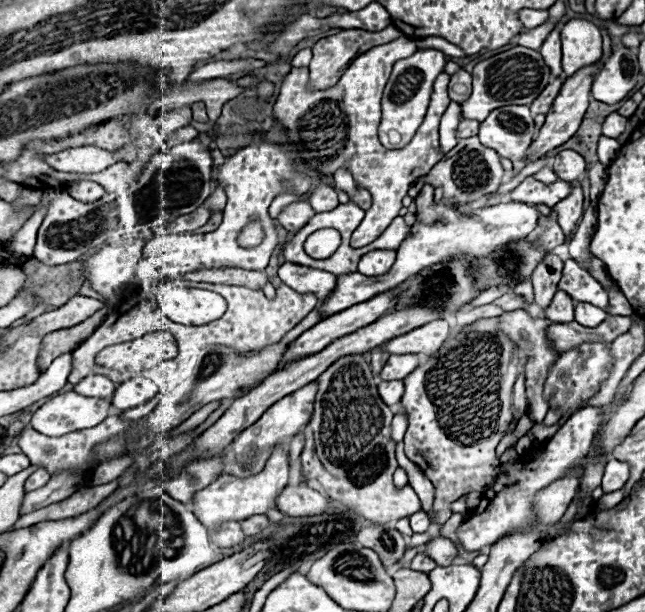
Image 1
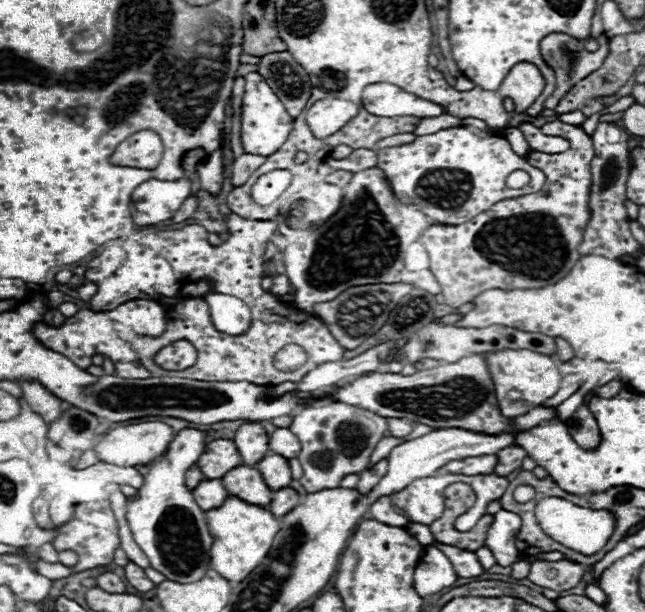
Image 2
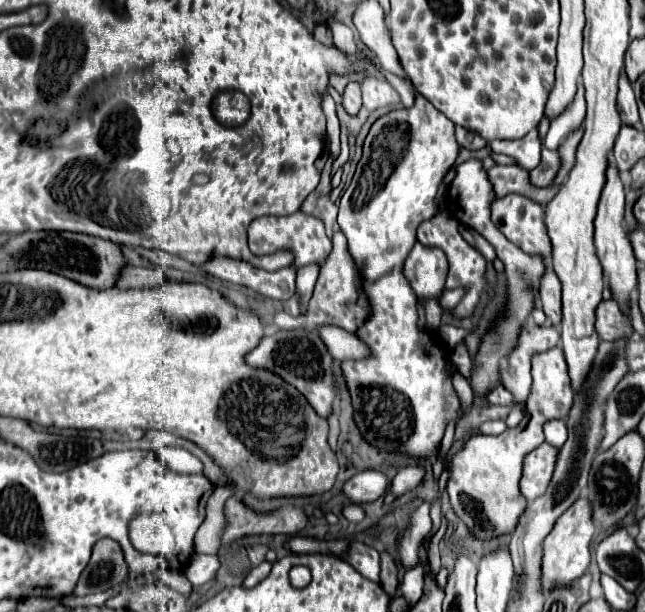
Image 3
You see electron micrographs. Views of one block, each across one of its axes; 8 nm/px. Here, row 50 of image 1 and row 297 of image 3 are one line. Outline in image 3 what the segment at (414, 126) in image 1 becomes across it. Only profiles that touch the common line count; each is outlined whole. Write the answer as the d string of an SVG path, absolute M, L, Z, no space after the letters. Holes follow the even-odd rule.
M420 242L414 244L406 262L404 262L404 276L414 290L418 302L424 306L426 324L432 328L440 326L442 306L440 296L444 290L448 274L448 260L440 248L428 248Z

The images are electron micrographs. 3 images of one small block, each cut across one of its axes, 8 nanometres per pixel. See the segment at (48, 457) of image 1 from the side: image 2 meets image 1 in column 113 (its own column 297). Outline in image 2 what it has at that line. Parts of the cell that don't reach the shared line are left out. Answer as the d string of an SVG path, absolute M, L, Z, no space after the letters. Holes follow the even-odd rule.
M332 402L330 406L308 406L292 418L288 430L300 440L302 450L298 460L304 468L300 484L306 492L318 492L340 486L346 474L358 474L368 468L370 456L384 432L388 430L386 418L376 416L368 410Z

